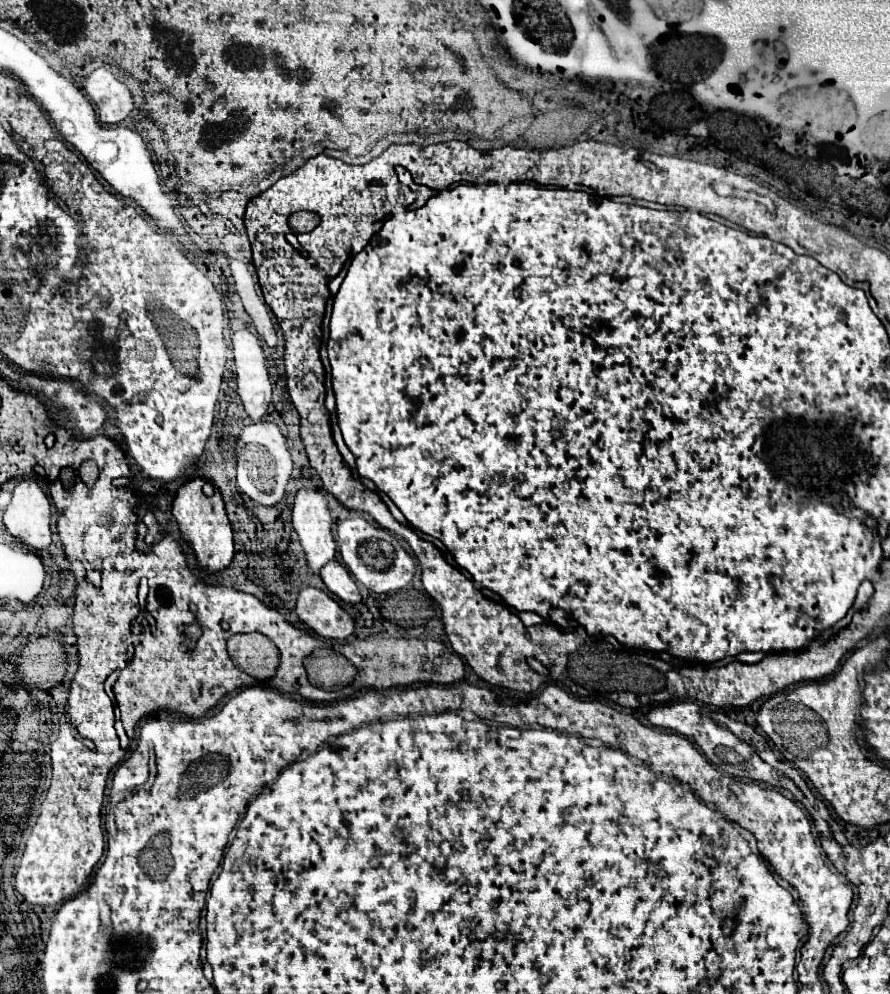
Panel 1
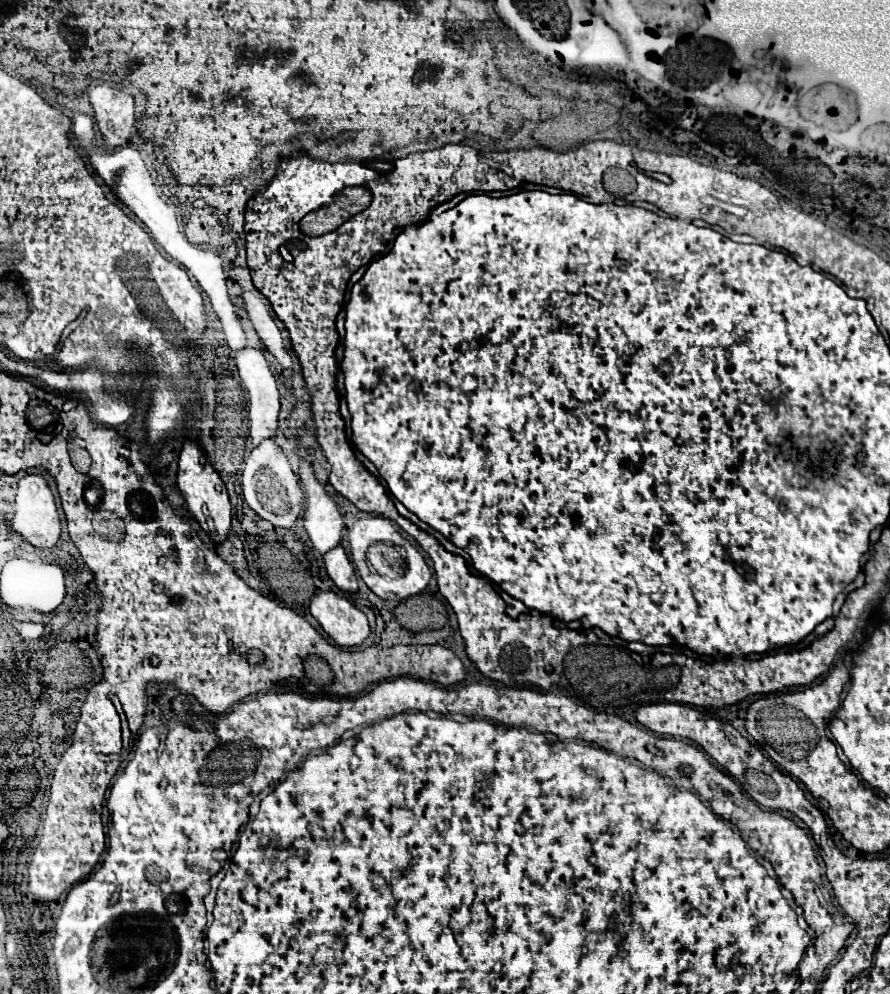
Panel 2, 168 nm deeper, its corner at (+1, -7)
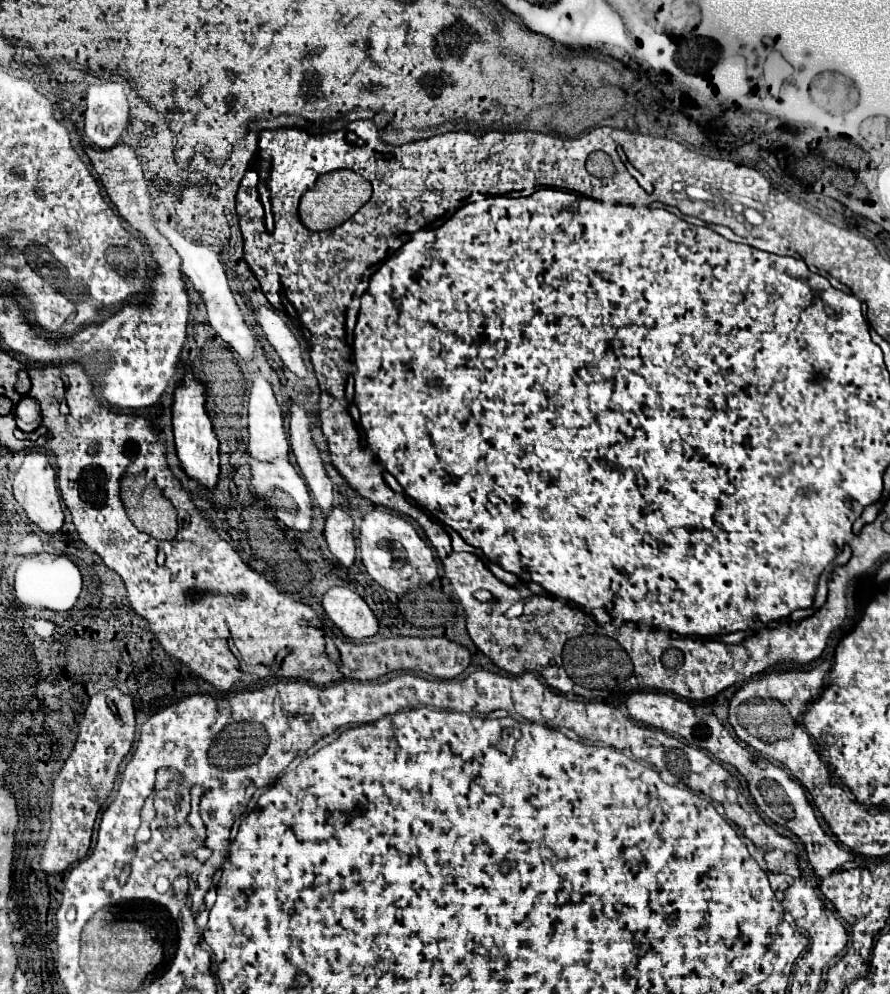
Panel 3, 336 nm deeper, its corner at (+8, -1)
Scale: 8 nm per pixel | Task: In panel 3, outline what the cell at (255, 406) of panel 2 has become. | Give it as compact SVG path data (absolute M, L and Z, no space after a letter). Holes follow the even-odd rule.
M261 375L253 377L249 395L249 453L259 461L289 459L283 413L271 385Z

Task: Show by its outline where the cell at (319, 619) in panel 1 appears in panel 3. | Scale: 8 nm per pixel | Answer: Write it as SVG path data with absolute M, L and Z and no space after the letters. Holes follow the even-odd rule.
M347 587L329 589L323 595L321 605L327 613L327 619L331 619L349 639L373 637L379 631L379 621L371 607L359 593Z

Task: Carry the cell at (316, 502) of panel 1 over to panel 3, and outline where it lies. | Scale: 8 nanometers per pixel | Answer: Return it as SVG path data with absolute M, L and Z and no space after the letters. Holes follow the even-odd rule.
M293 403L289 413L289 435L291 435L291 451L297 459L297 465L305 477L307 487L317 501L317 507L323 517L333 509L333 485L329 475L325 473L323 461L319 457L319 449L311 437L311 421L305 407Z

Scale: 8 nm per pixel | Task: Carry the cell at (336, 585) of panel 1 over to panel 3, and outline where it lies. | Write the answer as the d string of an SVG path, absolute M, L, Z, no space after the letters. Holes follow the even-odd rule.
M335 507L325 523L325 539L329 551L339 559L341 565L351 567L355 561L355 537L353 517L343 507Z

